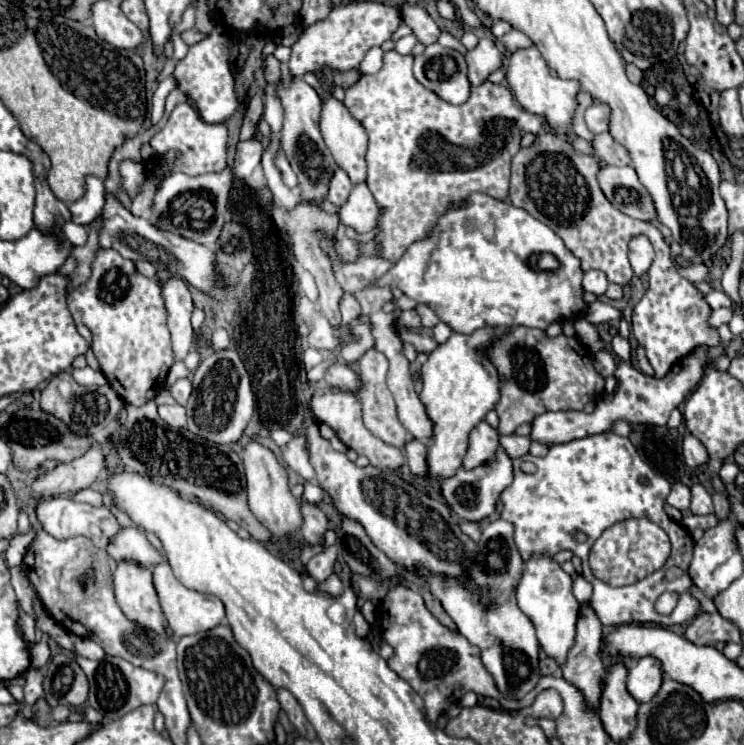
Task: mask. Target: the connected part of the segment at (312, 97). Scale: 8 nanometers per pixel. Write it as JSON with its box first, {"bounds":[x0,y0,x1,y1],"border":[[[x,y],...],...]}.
{"bounds":[276,76,336,202],"border":[[[282,76],[282,80],[276,84],[278,98],[284,106],[284,128],[282,128],[282,150],[292,166],[292,170],[298,174],[300,182],[300,198],[312,198],[312,202],[318,202],[326,198],[328,182],[332,172],[336,170],[336,162],[328,150],[328,146],[322,140],[318,118],[320,118],[320,96],[316,90],[306,84],[302,78],[294,76]]]}

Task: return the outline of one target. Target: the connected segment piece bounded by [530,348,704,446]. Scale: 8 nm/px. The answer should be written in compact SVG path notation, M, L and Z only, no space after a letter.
M696 348L692 354L680 358L672 370L664 378L646 376L640 370L636 370L630 362L620 362L616 368L616 380L618 386L610 400L598 400L596 410L592 414L586 412L544 412L534 418L530 440L540 442L546 446L564 444L576 438L584 438L590 434L600 434L610 430L612 422L626 420L632 424L656 424L664 426L670 418L670 412L692 392L692 386L700 382L700 374L704 374L704 362L700 362L700 348Z

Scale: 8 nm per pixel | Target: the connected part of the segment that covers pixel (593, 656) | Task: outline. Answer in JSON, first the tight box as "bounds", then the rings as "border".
{"bounds":[562,604,604,708],"border":[[[582,604],[580,614],[578,614],[578,622],[576,622],[576,644],[568,652],[568,662],[562,666],[562,672],[564,672],[564,678],[568,682],[572,682],[578,690],[584,690],[584,696],[588,698],[588,704],[592,708],[598,708],[602,676],[604,676],[604,666],[602,666],[602,658],[600,658],[602,648],[600,646],[602,646],[602,624],[600,624],[596,612],[592,610],[592,606]]]}

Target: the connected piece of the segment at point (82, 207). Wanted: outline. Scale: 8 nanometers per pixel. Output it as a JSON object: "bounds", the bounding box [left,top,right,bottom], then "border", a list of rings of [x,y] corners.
{"bounds":[68,176,104,224],"border":[[[86,176],[86,194],[68,204],[68,208],[72,210],[72,222],[76,224],[90,224],[94,218],[100,216],[102,208],[104,208],[104,182],[98,176]]]}

